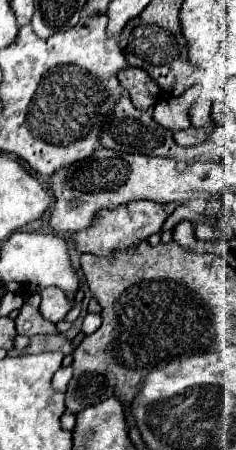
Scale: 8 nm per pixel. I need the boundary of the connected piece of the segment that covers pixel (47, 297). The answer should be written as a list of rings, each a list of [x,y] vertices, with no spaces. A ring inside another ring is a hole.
[[[48,287],[44,291],[40,291],[42,295],[42,303],[40,303],[40,313],[44,319],[58,323],[64,319],[64,315],[70,311],[70,301],[66,299],[66,295],[58,289],[58,287]]]

